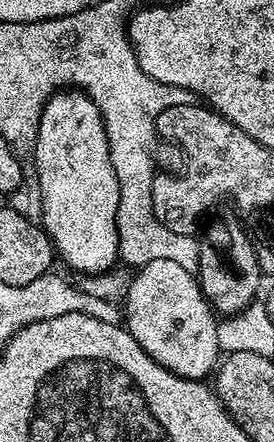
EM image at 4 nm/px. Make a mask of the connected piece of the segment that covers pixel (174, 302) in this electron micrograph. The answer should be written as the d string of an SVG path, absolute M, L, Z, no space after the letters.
M153 260L134 271L125 299L125 329L154 362L182 378L206 379L221 358L216 311L204 298L198 277L174 260Z

